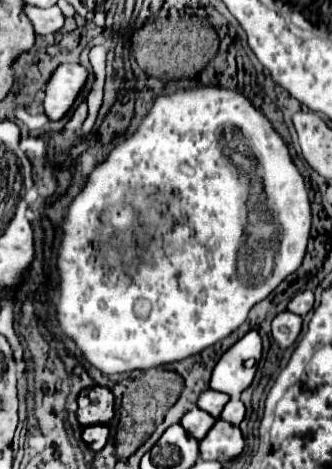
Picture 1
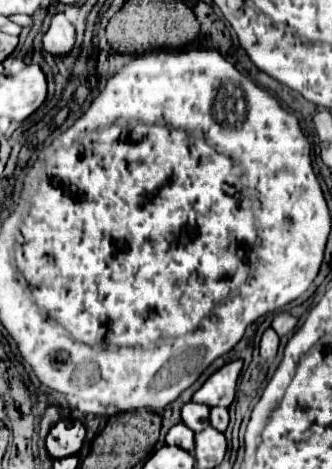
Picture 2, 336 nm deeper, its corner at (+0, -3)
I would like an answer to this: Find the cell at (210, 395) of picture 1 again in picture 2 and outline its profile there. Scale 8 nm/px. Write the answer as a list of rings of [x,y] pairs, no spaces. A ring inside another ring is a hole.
[[[190,401],[190,403],[186,403],[184,407],[182,407],[182,421],[194,431],[194,433],[198,433],[198,431],[202,431],[202,429],[206,429],[210,423],[208,423],[208,415],[210,415],[210,407],[208,405],[200,405],[200,403],[194,403],[194,401]]]

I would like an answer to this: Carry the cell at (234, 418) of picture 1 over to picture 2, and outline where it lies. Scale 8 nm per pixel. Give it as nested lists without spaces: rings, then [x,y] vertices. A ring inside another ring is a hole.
[[[212,407],[210,409],[210,425],[218,431],[226,431],[228,427],[228,409],[226,407]]]

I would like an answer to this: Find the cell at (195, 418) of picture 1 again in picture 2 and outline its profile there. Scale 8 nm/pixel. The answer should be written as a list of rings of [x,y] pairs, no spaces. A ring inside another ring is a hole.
[[[178,423],[168,431],[166,443],[168,445],[178,445],[178,447],[192,453],[194,451],[194,431],[190,427],[186,427],[184,423]]]

